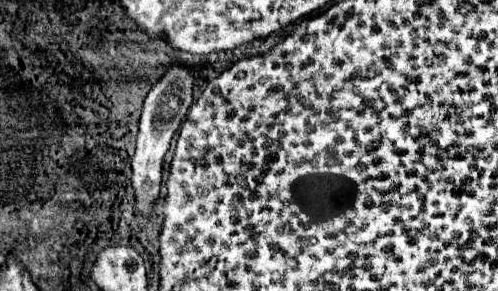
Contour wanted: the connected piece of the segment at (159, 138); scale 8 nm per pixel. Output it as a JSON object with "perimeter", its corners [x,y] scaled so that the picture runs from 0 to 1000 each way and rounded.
{"perimeter":[[[343,227],[339,247],[299,309],[299,323],[291,337],[283,412],[279,412],[279,460],[275,460],[275,488],[271,488],[271,529],[263,543],[263,584],[267,584],[263,639],[271,660],[271,715],[287,742],[307,742],[311,694],[315,694],[319,653],[323,653],[327,550],[331,550],[331,529],[339,522],[339,495],[343,495],[351,447],[367,419],[367,405],[384,364],[384,344],[388,344],[384,323],[388,323],[384,241],[367,234],[367,227]]]}

